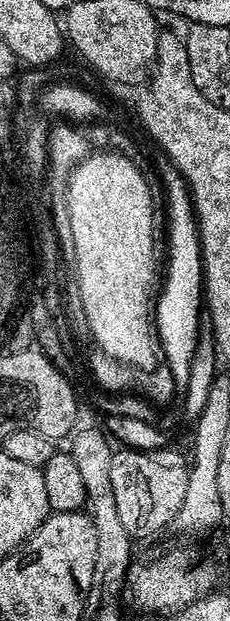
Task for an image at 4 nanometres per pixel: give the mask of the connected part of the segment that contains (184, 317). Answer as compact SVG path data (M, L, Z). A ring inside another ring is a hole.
M159 157L156 173L161 179L165 201L168 203L168 265L164 270L164 285L156 298L156 325L162 342L164 362L168 372L177 378L189 378L194 366L194 349L198 346L198 306L204 302L204 271L202 244L198 241L198 219L182 173L169 158Z

